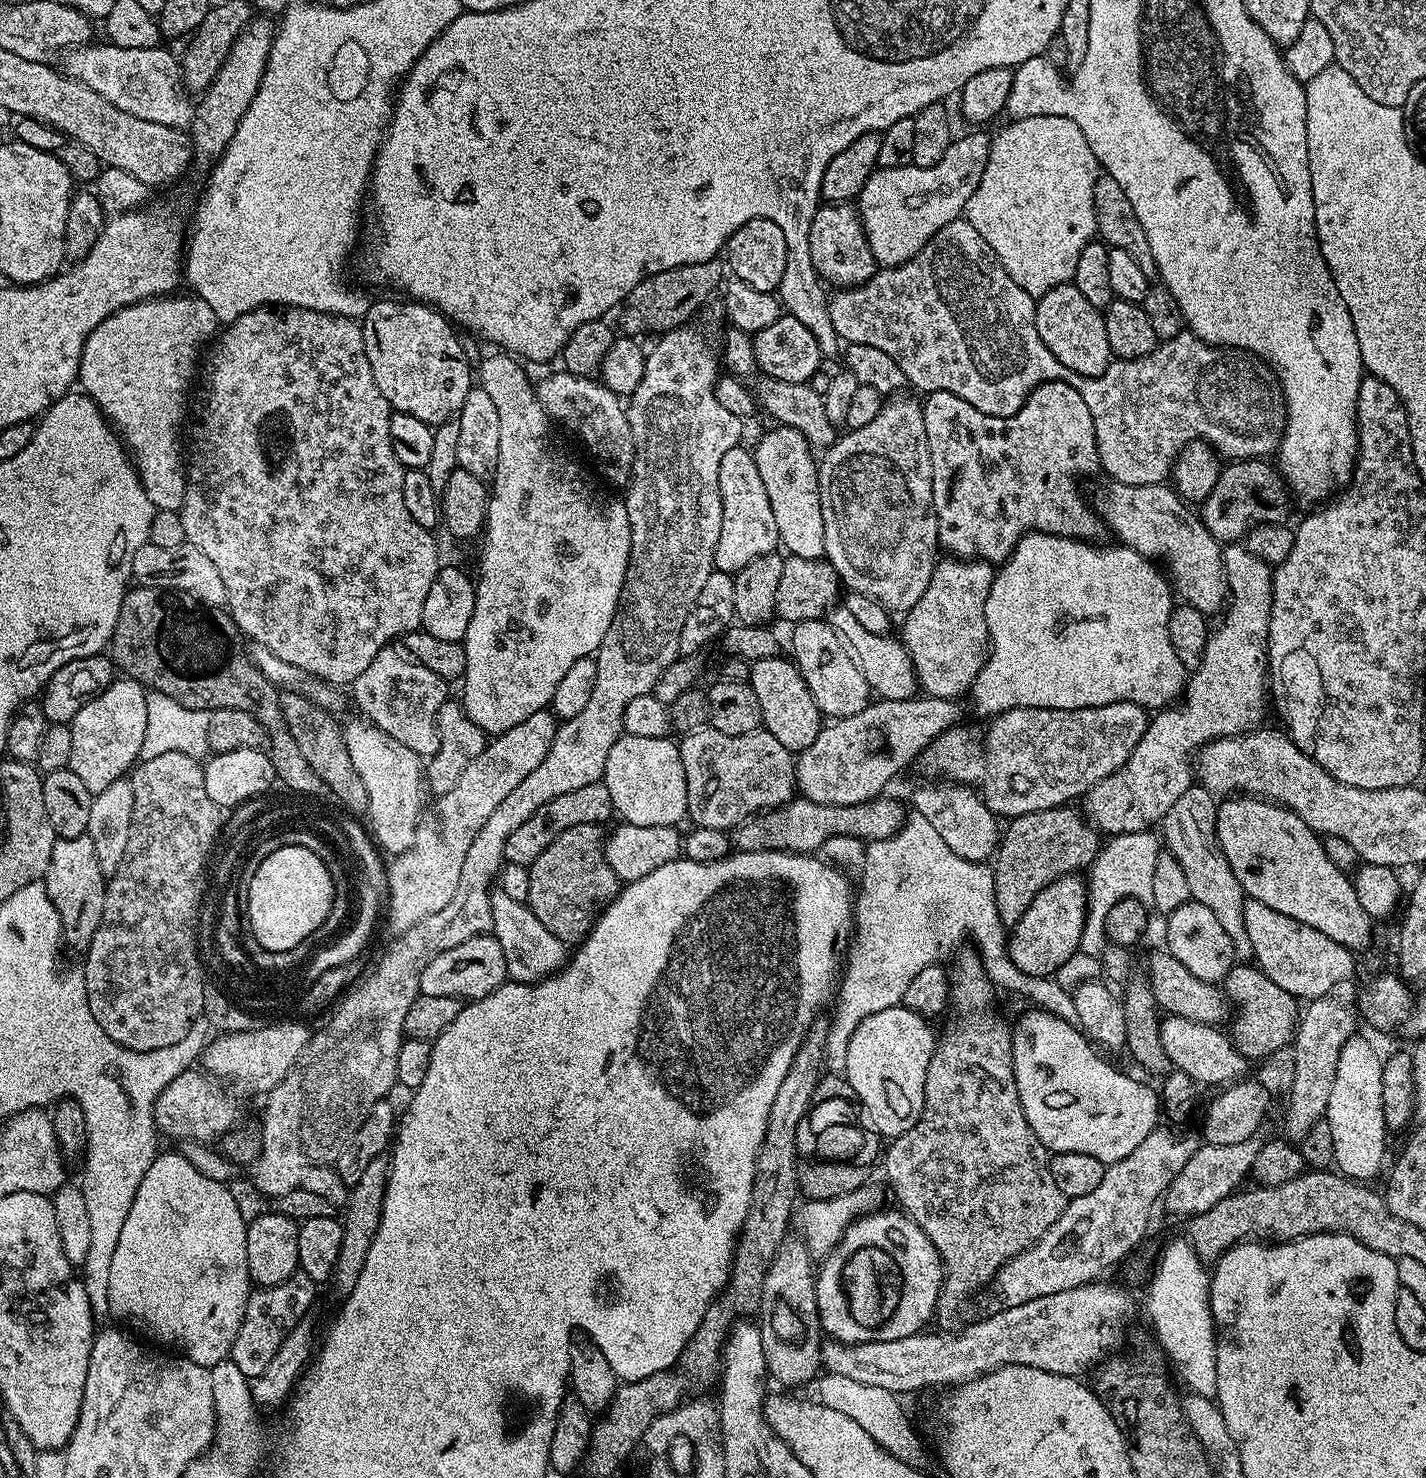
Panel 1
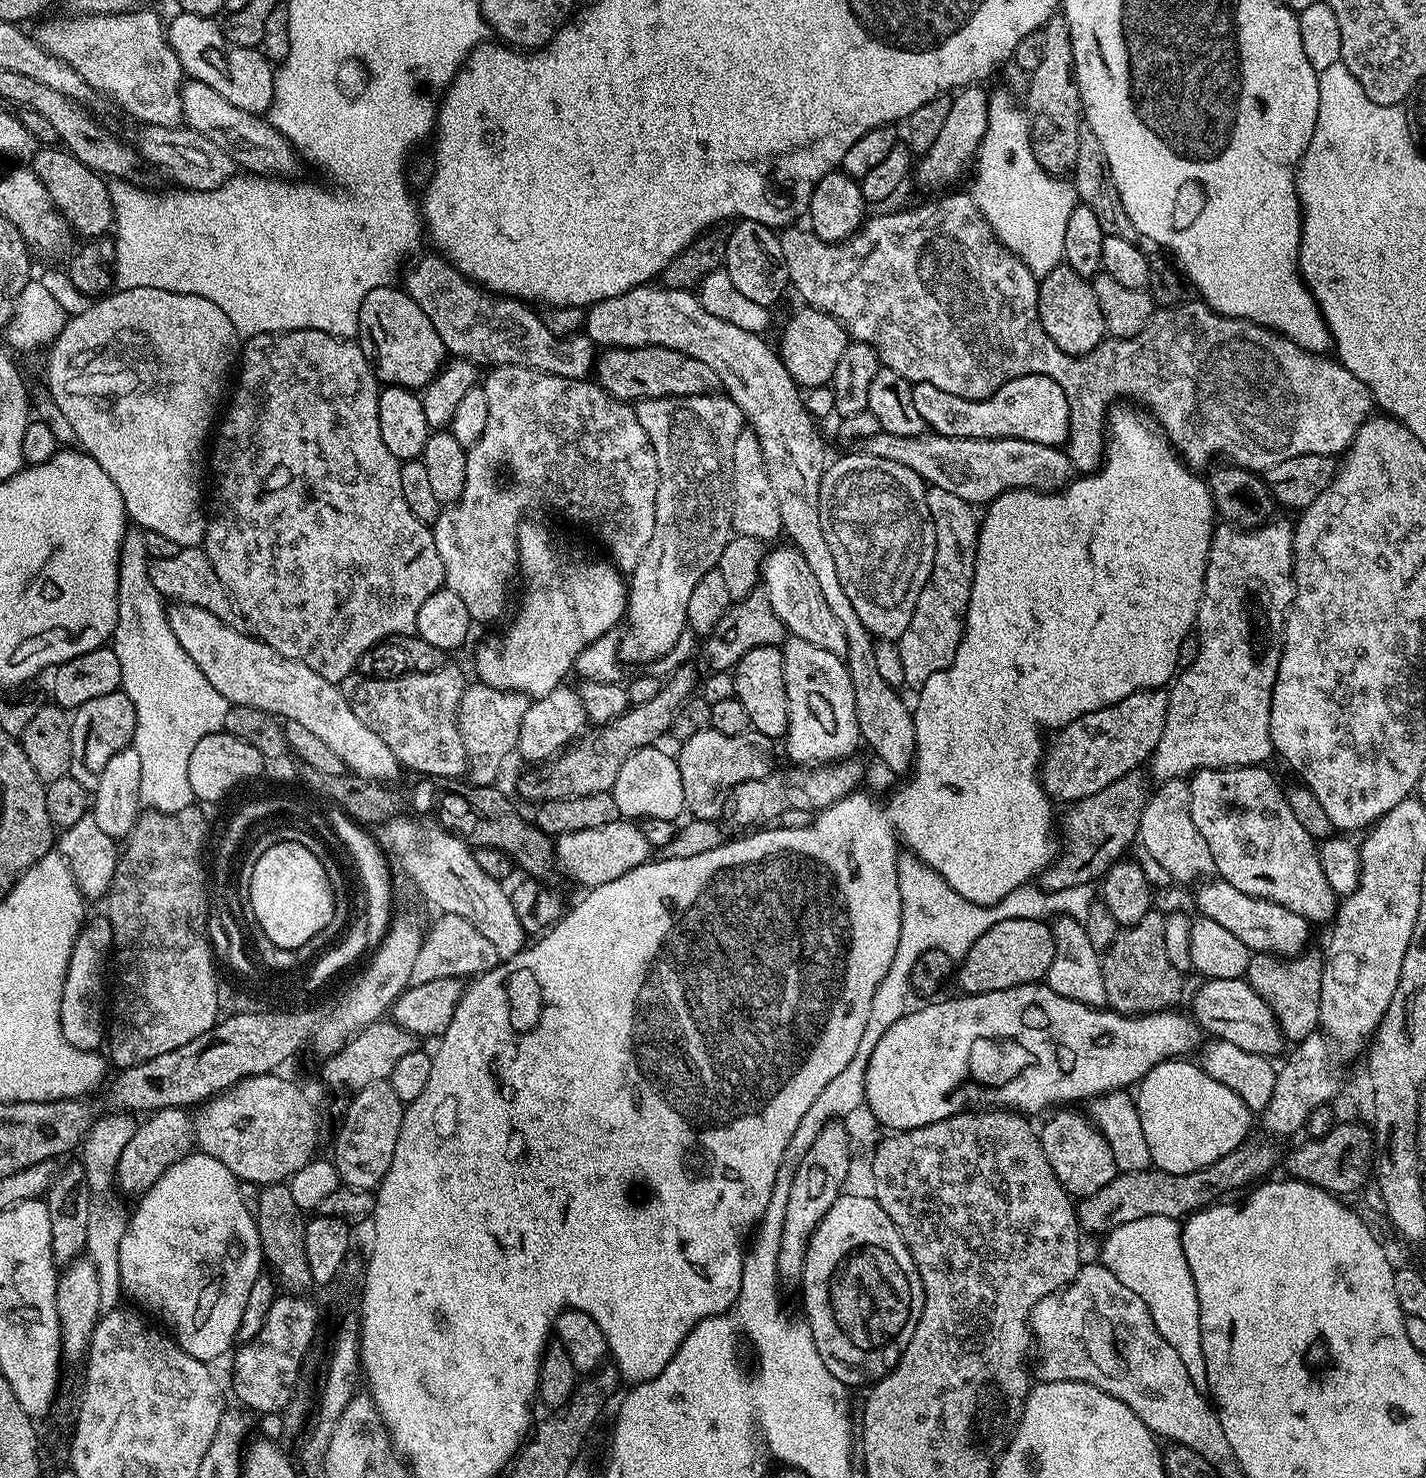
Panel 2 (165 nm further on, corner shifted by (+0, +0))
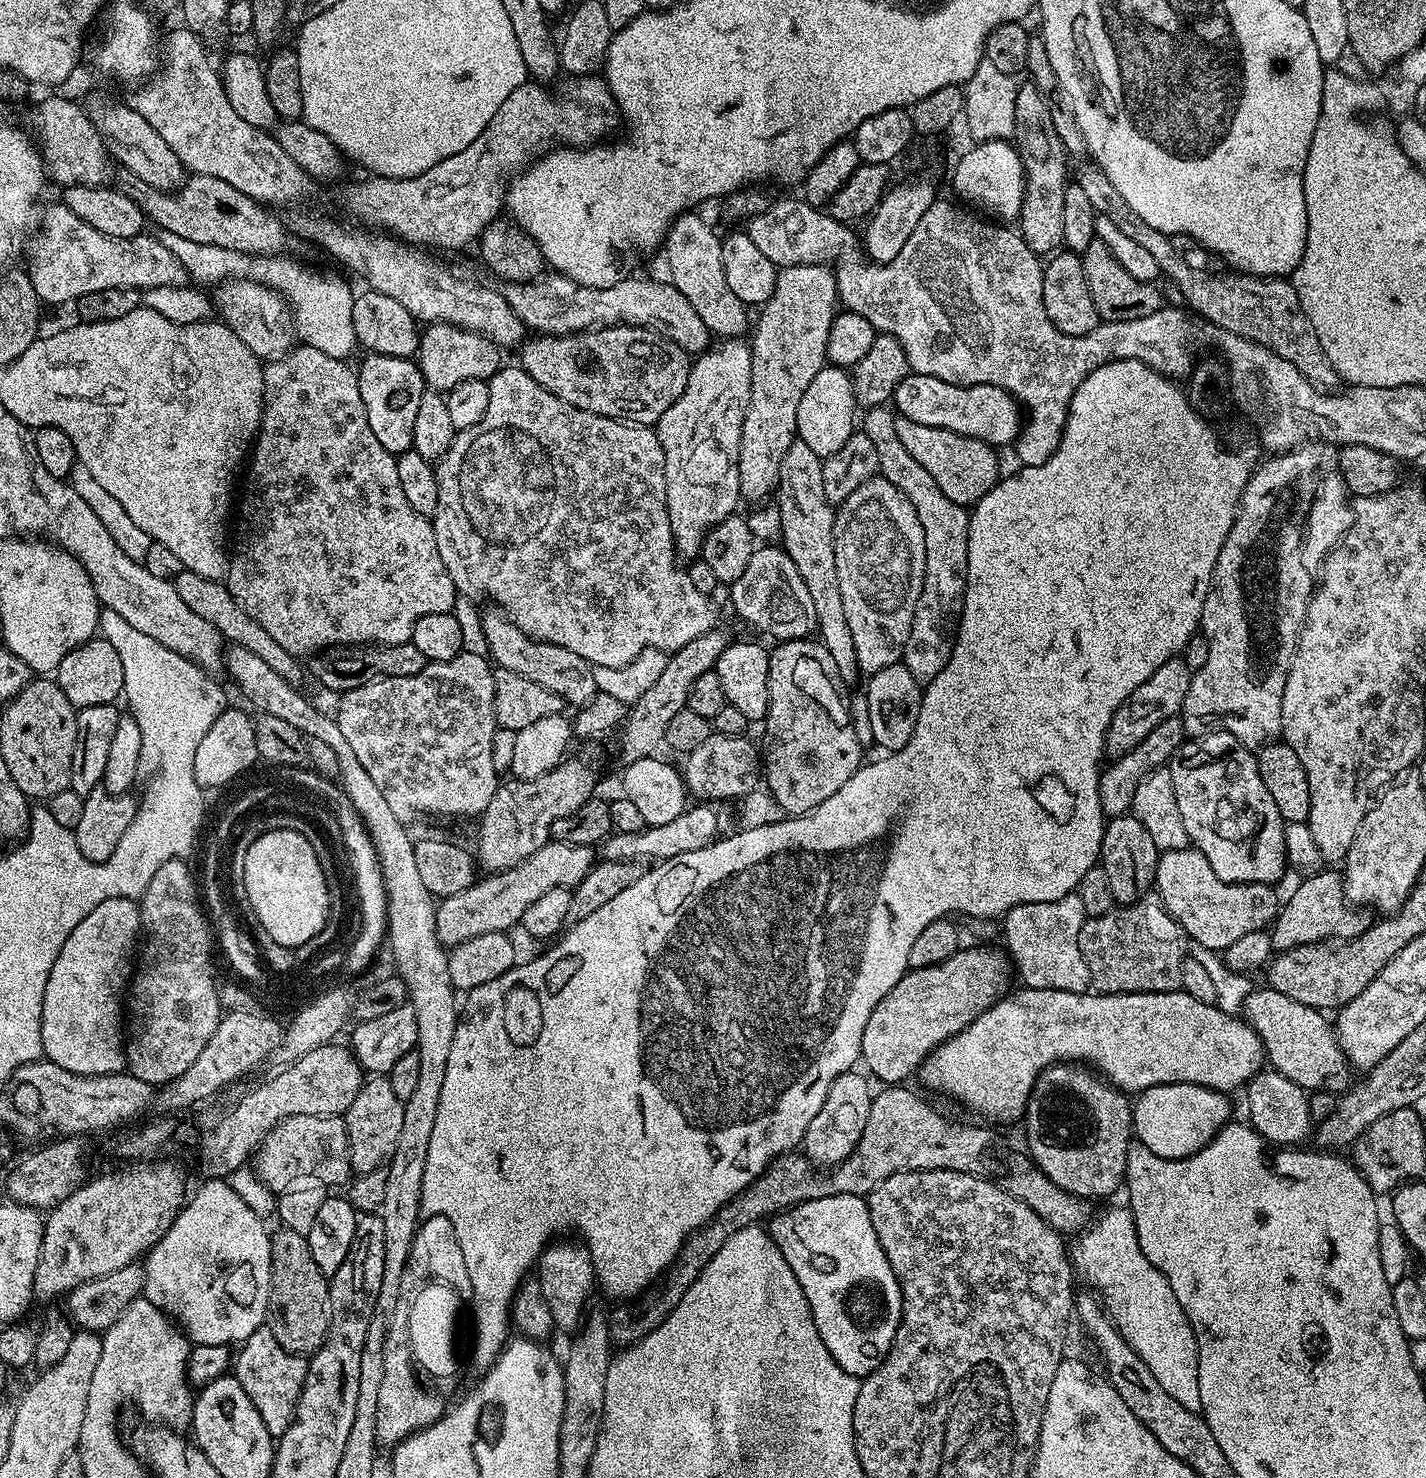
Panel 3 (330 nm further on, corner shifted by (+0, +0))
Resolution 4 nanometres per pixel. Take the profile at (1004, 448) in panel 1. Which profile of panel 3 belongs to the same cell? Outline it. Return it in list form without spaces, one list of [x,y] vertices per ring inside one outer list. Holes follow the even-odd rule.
[[[910,374],[902,378],[902,382],[896,387],[894,397],[895,411],[899,415],[910,418],[914,422],[922,422],[922,426],[938,426],[939,428],[949,428],[963,436],[973,436],[979,440],[984,440],[993,446],[1000,444],[1011,445],[1016,437],[1020,435],[1022,427],[1022,408],[1016,400],[1006,390],[998,386],[970,386],[963,388],[950,382],[942,382],[942,378],[930,378],[929,376],[918,376]]]

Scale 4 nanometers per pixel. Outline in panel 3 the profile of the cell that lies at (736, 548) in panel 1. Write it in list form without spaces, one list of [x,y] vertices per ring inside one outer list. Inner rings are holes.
[[[799,264],[798,266],[790,266],[789,268],[781,268],[776,273],[776,285],[774,286],[774,294],[770,294],[770,298],[759,309],[760,317],[755,317],[754,331],[751,333],[750,347],[752,349],[752,385],[750,386],[750,406],[746,410],[746,418],[742,422],[742,438],[740,439],[740,449],[738,450],[738,482],[740,483],[740,495],[745,501],[760,500],[756,502],[764,502],[764,500],[775,493],[780,482],[780,467],[782,466],[782,458],[786,458],[786,450],[790,450],[790,446],[797,439],[796,419],[798,418],[798,404],[802,399],[802,394],[806,393],[806,388],[810,386],[810,382],[814,380],[814,376],[820,370],[826,367],[828,359],[828,335],[832,329],[832,320],[838,314],[838,297],[836,295],[836,274],[829,265],[826,264]]]

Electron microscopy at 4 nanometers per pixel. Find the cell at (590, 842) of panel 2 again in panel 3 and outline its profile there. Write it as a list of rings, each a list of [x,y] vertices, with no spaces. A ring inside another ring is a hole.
[[[552,840],[544,844],[542,850],[530,854],[530,858],[518,862],[518,866],[508,868],[505,872],[493,872],[485,875],[483,878],[477,879],[476,883],[470,885],[466,890],[453,896],[443,897],[436,904],[436,933],[440,943],[445,946],[455,946],[470,938],[478,938],[482,934],[508,932],[512,930],[512,927],[515,929],[520,923],[526,906],[533,904],[537,900],[538,894],[546,894],[546,890],[555,888],[571,890],[578,882],[582,882],[582,878],[592,869],[594,863],[592,852],[593,849],[589,846],[574,846]]]

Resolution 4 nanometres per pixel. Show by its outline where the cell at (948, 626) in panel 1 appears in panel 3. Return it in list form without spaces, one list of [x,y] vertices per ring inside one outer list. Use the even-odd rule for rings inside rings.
[[[887,407],[869,408],[863,413],[862,431],[870,442],[874,442],[874,450],[878,454],[879,475],[896,486],[914,506],[918,514],[918,522],[922,522],[922,534],[926,538],[926,574],[922,582],[922,594],[918,594],[918,606],[914,606],[914,622],[910,626],[910,638],[906,638],[902,663],[914,674],[921,686],[932,681],[944,669],[950,654],[956,645],[956,631],[960,628],[960,615],[964,609],[964,591],[968,577],[968,517],[969,509],[963,504],[950,502],[946,494],[938,487],[938,482],[930,478],[930,474],[902,446],[896,429],[896,416]]]

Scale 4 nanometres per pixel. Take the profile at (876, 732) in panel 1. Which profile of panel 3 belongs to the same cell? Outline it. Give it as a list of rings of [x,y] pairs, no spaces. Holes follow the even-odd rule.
[[[700,802],[695,806],[697,808],[685,807],[684,811],[670,822],[645,827],[643,832],[635,832],[634,834],[616,832],[609,835],[602,844],[602,849],[604,848],[603,859],[630,860],[633,862],[645,862],[644,860],[653,859],[652,861],[663,862],[678,854],[686,854],[699,848],[705,848],[707,844],[711,844],[721,835],[720,816],[712,809],[715,807],[711,803]]]

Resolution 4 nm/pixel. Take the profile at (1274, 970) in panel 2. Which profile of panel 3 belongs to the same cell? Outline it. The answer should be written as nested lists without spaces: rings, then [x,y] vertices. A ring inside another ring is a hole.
[[[1321,870],[1313,876],[1303,877],[1300,885],[1288,896],[1288,901],[1279,905],[1274,923],[1271,925],[1272,947],[1277,953],[1298,946],[1318,944],[1343,938],[1350,941],[1360,936],[1374,923],[1374,912],[1370,907],[1359,907],[1349,903],[1344,893],[1344,878],[1339,871]]]

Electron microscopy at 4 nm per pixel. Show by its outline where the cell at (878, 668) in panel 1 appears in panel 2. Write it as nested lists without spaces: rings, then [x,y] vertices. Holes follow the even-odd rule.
[[[791,546],[772,549],[765,555],[761,568],[762,588],[785,631],[797,640],[810,642],[835,656],[845,657],[848,652],[846,636],[834,612],[830,610],[819,589],[818,578],[811,573],[810,566],[799,551]]]

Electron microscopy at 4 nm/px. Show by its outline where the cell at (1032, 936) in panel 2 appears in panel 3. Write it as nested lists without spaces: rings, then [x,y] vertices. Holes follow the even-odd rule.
[[[964,946],[938,966],[913,968],[904,973],[898,986],[894,986],[894,990],[890,990],[890,994],[886,994],[886,998],[882,998],[882,1002],[878,1002],[878,1006],[874,1006],[874,1010],[870,1014],[870,1022],[866,1022],[866,1030],[862,1030],[860,1054],[862,1064],[865,1064],[863,1067],[873,1077],[876,1075],[881,1080],[879,1082],[881,1085],[896,1086],[907,1081],[904,1079],[911,1072],[913,1075],[919,1069],[925,1057],[933,1049],[954,1034],[966,1030],[966,1026],[970,1026],[970,1022],[974,1022],[974,1018],[978,1018],[1000,997],[1008,995],[1013,987],[1014,965],[1007,951],[997,948],[968,948],[968,946]]]

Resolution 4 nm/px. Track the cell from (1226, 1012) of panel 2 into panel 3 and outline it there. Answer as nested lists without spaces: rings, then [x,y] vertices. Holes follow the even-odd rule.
[[[1261,986],[1245,998],[1242,1016],[1264,1044],[1267,1063],[1290,1078],[1290,1082],[1306,1090],[1327,1090],[1337,1094],[1343,1094],[1350,1088],[1354,1080],[1353,1069],[1336,1041],[1329,1017],[1327,1020],[1321,1009],[1294,1002],[1294,998],[1278,994],[1278,990]]]

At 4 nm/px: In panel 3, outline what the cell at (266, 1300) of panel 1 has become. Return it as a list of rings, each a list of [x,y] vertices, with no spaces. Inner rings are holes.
[[[266,1326],[254,1330],[254,1334],[243,1340],[235,1353],[236,1381],[240,1383],[242,1390],[246,1390],[246,1398],[254,1402],[254,1410],[262,1414],[262,1422],[266,1422],[266,1430],[270,1430],[274,1438],[280,1437],[294,1418],[307,1369],[308,1360],[285,1350]]]

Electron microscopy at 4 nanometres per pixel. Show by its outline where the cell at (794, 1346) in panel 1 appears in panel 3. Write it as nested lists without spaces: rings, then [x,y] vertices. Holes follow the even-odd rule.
[[[859,1071],[843,1072],[838,1078],[834,1078],[826,1094],[826,1102],[822,1102],[822,1110],[814,1114],[814,1119],[806,1130],[802,1152],[817,1169],[828,1170],[843,1162],[854,1150],[854,1146],[858,1146],[862,1130],[866,1130],[866,1118],[870,1118],[874,1092],[873,1089],[868,1089],[869,1077]]]

